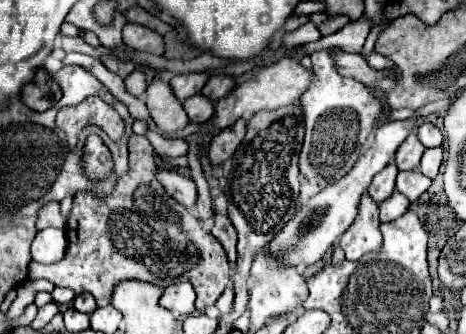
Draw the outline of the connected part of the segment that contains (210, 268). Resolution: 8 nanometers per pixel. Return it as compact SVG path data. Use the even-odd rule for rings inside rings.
M132 134L128 140L128 152L128 172L118 178L108 196L96 196L92 192L78 192L74 196L74 206L66 224L66 256L58 264L48 266L32 262L28 266L30 278L48 278L54 286L72 288L76 294L88 292L96 298L98 306L106 306L110 302L112 286L124 278L136 278L158 286L188 280L198 296L196 310L204 312L218 300L230 280L230 262L226 252L210 232L202 230L200 220L192 216L186 206L170 200L158 184L154 176L158 170L154 148L148 138ZM190 246L194 246L194 254L190 252ZM154 250L162 250L164 256L148 256ZM132 252L136 252L136 256L132 256Z

